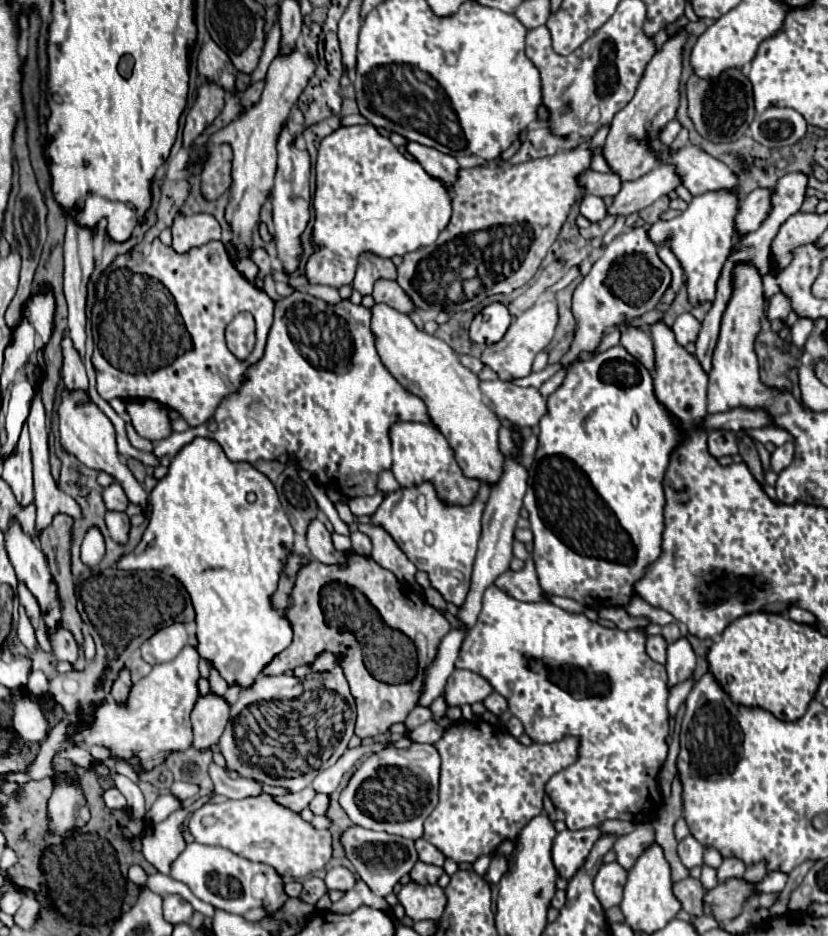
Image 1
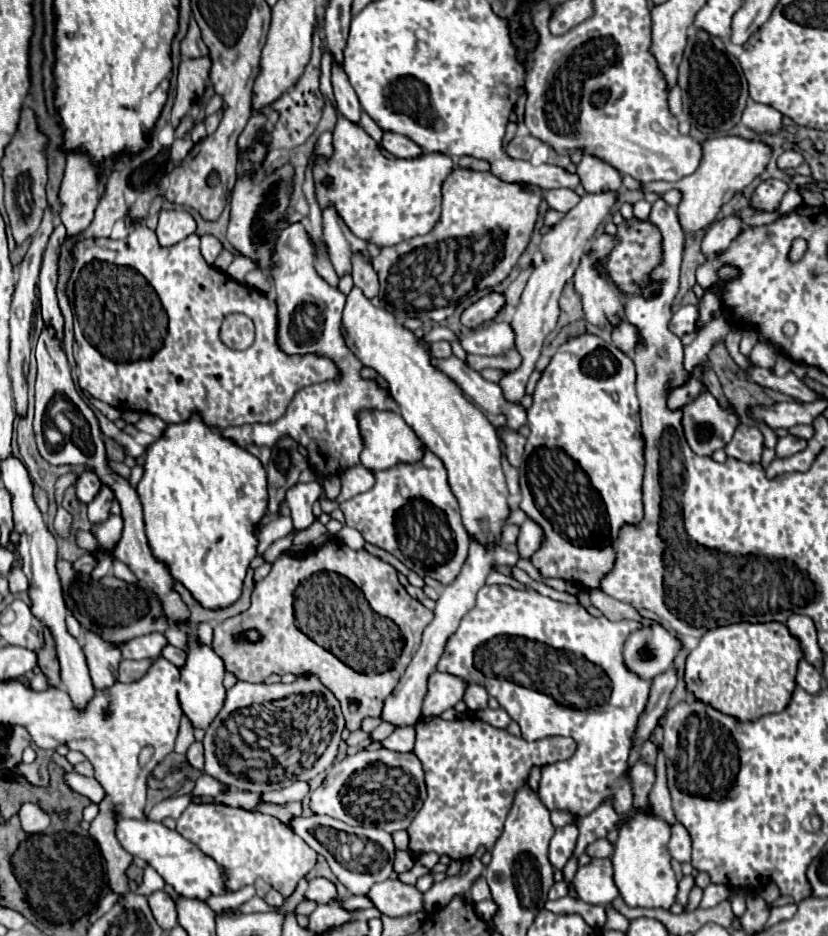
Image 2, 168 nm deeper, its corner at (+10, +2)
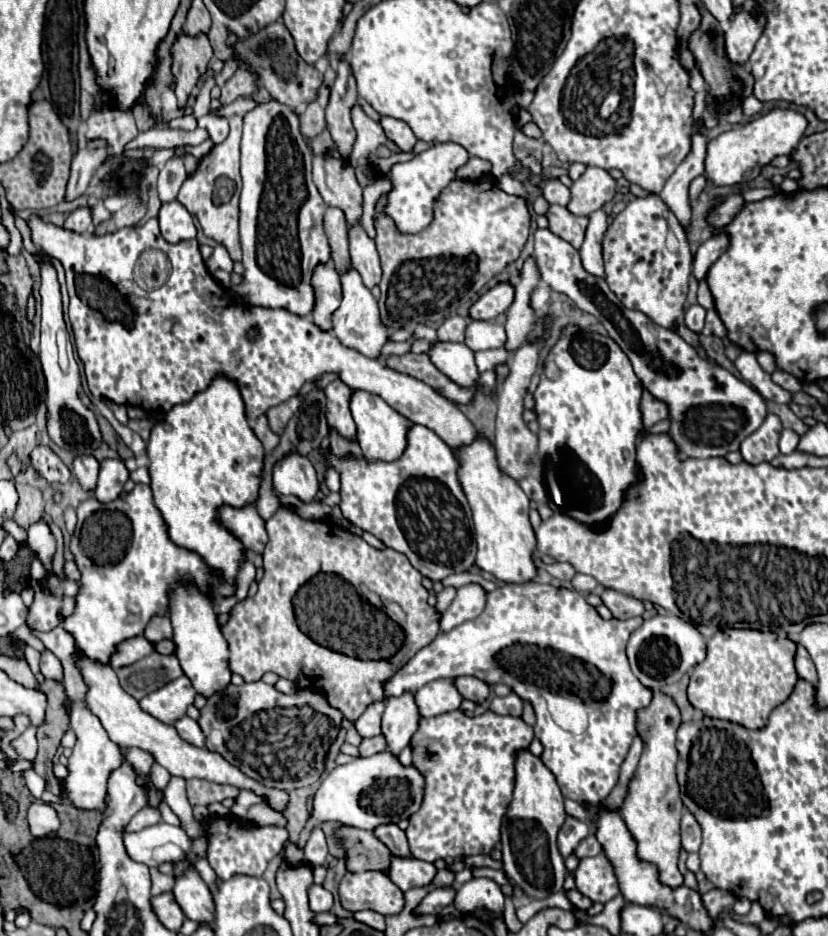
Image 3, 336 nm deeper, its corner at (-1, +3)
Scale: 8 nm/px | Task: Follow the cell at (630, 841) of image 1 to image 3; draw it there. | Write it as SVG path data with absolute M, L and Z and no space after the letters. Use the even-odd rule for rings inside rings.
M595 835L585 837L585 839L579 843L579 847L575 849L575 855L577 855L579 859L583 859L583 857L593 857L593 855L599 855L599 853L603 853L603 847L601 847L601 843L597 841Z

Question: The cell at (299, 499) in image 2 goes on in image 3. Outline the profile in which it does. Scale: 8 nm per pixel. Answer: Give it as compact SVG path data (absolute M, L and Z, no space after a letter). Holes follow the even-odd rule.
M289 453L287 457L283 457L283 461L279 461L273 471L273 483L277 493L293 495L303 503L315 501L315 495L319 491L315 467L309 459L297 453Z

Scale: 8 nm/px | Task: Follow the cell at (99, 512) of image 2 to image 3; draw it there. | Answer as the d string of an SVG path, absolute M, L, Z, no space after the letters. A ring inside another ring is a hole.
M105 459L101 463L99 481L95 487L95 497L101 503L115 501L121 495L127 479L129 479L129 471L121 459Z

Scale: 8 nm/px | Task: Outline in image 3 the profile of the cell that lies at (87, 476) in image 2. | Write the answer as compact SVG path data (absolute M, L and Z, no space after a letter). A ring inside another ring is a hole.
M81 455L73 461L73 475L85 491L93 491L99 477L99 461L93 455Z

